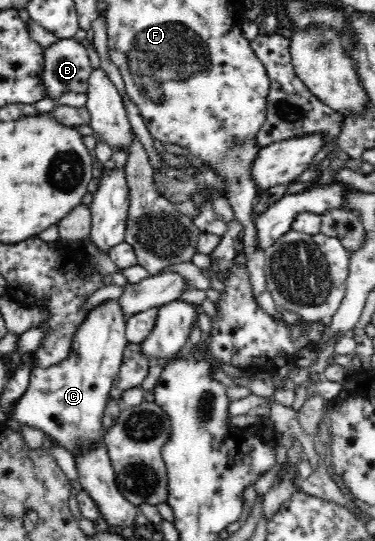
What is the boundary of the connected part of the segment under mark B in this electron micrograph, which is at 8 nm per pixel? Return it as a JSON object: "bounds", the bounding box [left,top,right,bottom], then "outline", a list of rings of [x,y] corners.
{"bounds":[41,37,93,97],"outline":[[[74,37],[71,39],[59,39],[55,45],[47,47],[43,51],[45,65],[42,66],[41,81],[45,84],[45,96],[59,97],[63,92],[86,93],[88,79],[93,71],[84,44]]]}

